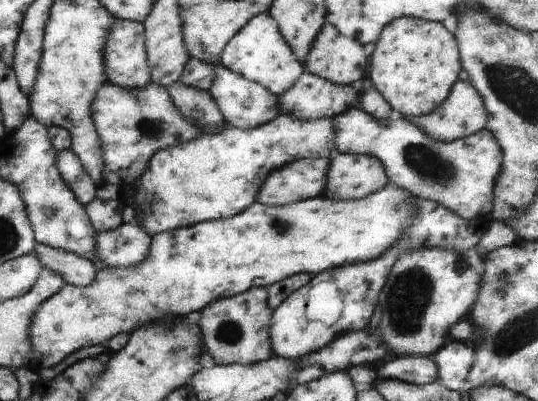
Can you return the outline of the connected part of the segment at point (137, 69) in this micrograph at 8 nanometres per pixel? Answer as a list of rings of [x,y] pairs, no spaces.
[[[115,18],[115,23],[109,29],[109,35],[105,39],[105,49],[103,49],[103,63],[108,82],[120,87],[127,87],[127,89],[141,89],[141,87],[150,84],[151,77],[149,77],[143,32],[141,22]]]

